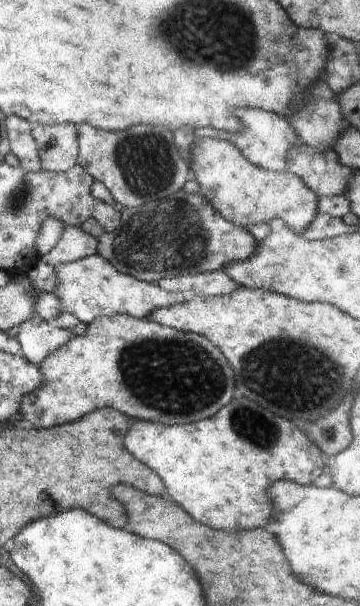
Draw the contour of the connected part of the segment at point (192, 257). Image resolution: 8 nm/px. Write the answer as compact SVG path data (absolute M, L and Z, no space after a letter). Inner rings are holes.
M95 181L91 187L94 196L106 204L113 205L121 214L120 232L106 233L97 240L97 254L109 260L121 273L127 273L138 280L155 283L171 276L182 274L193 275L222 271L237 261L250 259L259 252L257 240L247 229L232 224L220 214L211 202L200 194L191 193L171 196L166 199L156 199L139 207L125 207L115 201L115 197L100 181Z

